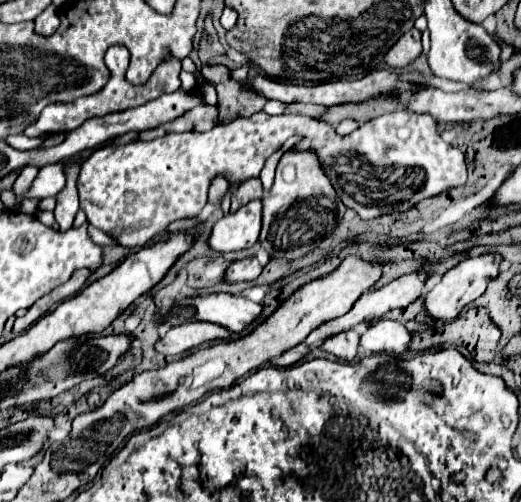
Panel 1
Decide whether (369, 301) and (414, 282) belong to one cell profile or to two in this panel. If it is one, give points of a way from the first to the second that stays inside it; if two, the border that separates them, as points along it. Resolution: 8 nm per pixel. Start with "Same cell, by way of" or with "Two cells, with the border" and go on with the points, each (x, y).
Same cell, by way of (391, 298)

